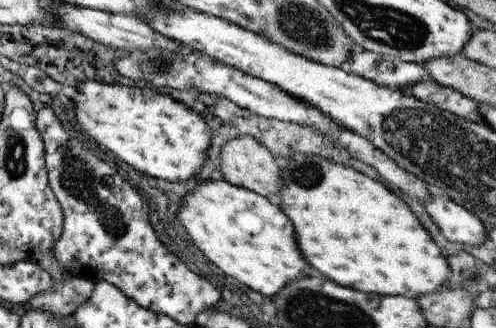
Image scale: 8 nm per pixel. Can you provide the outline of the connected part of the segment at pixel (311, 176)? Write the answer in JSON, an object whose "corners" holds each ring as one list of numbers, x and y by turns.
{"corners":[[316,153,293,154,288,163,280,167,280,209,292,217,300,253,304,253,304,259,314,269,338,285,366,293,406,295,410,291,410,295,422,295,447,285,452,271,448,269,446,259,440,255,438,245,430,239,416,215,396,195,358,170,354,171,353,167,333,162]]}

